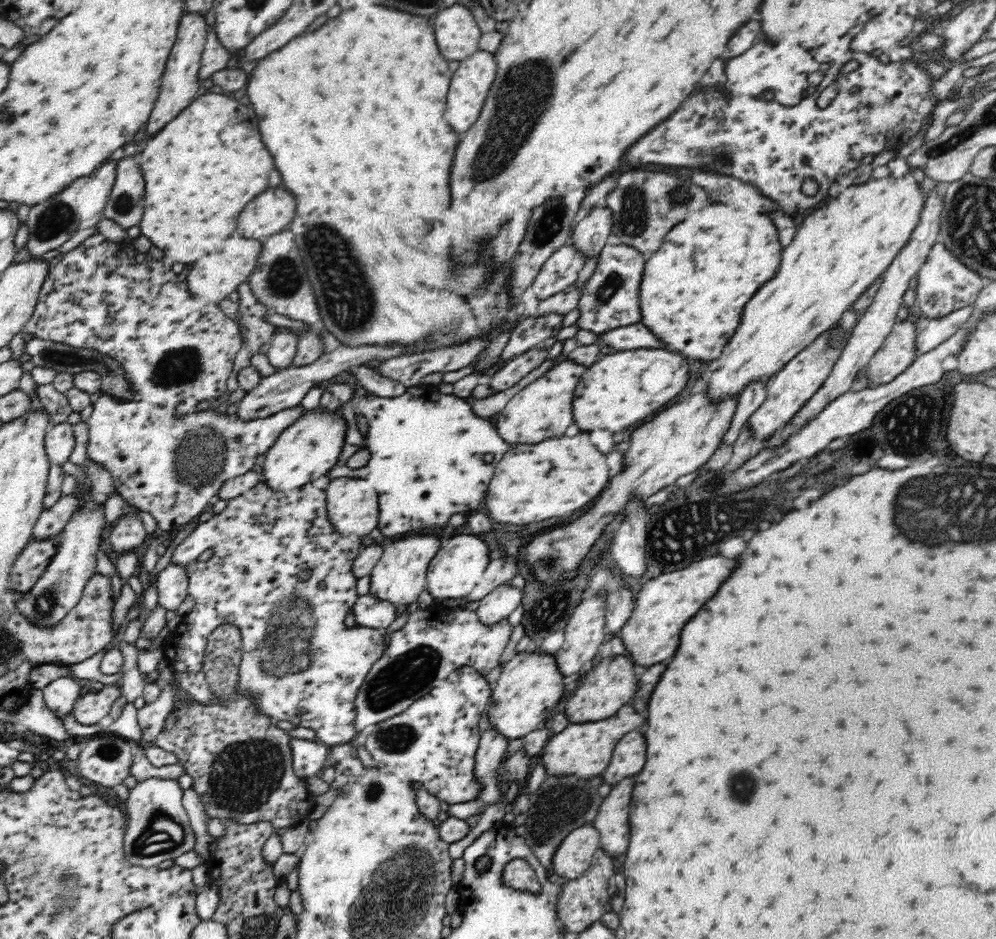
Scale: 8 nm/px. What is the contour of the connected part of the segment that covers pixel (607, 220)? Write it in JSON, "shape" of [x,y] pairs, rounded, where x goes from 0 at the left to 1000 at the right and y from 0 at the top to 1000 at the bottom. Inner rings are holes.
{"shape":[[[594,220],[579,239],[573,253],[574,262],[582,265],[589,275],[602,273],[615,243],[614,223]]]}

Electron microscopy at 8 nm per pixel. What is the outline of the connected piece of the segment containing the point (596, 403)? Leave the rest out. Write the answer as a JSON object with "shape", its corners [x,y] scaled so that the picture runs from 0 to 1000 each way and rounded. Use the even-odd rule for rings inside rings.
{"shape":[[[671,373],[616,374],[594,388],[582,403],[574,439],[584,458],[616,458],[622,460],[649,443],[655,443],[663,432],[679,424],[693,403],[693,392],[683,377]]]}

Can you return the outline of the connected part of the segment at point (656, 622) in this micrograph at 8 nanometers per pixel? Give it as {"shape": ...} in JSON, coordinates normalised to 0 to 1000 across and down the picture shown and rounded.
{"shape":[[[715,592],[687,604],[687,607],[678,607],[651,618],[638,634],[635,656],[631,658],[627,669],[623,669],[622,675],[629,691],[628,696],[635,700],[639,709],[653,709],[679,696],[685,669],[723,628],[723,624],[741,605],[741,599],[739,594]]]}

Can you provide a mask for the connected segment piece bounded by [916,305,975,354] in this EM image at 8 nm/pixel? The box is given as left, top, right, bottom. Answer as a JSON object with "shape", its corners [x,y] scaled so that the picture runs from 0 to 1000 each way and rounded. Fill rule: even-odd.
{"shape":[[[974,325],[954,332],[948,339],[934,340],[931,348],[920,358],[920,376],[926,377],[952,362],[967,345],[972,343],[979,327]]]}

